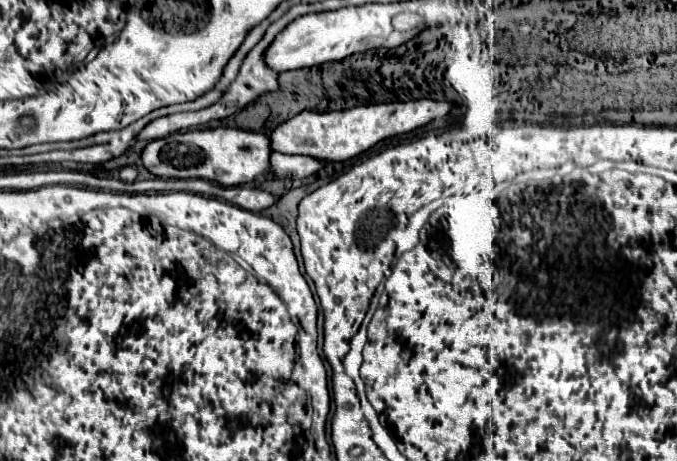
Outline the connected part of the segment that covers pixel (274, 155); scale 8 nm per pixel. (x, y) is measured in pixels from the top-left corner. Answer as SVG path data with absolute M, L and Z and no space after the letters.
M271 152L271 172L277 178L307 178L315 174L325 162L309 156L287 156L281 152Z

